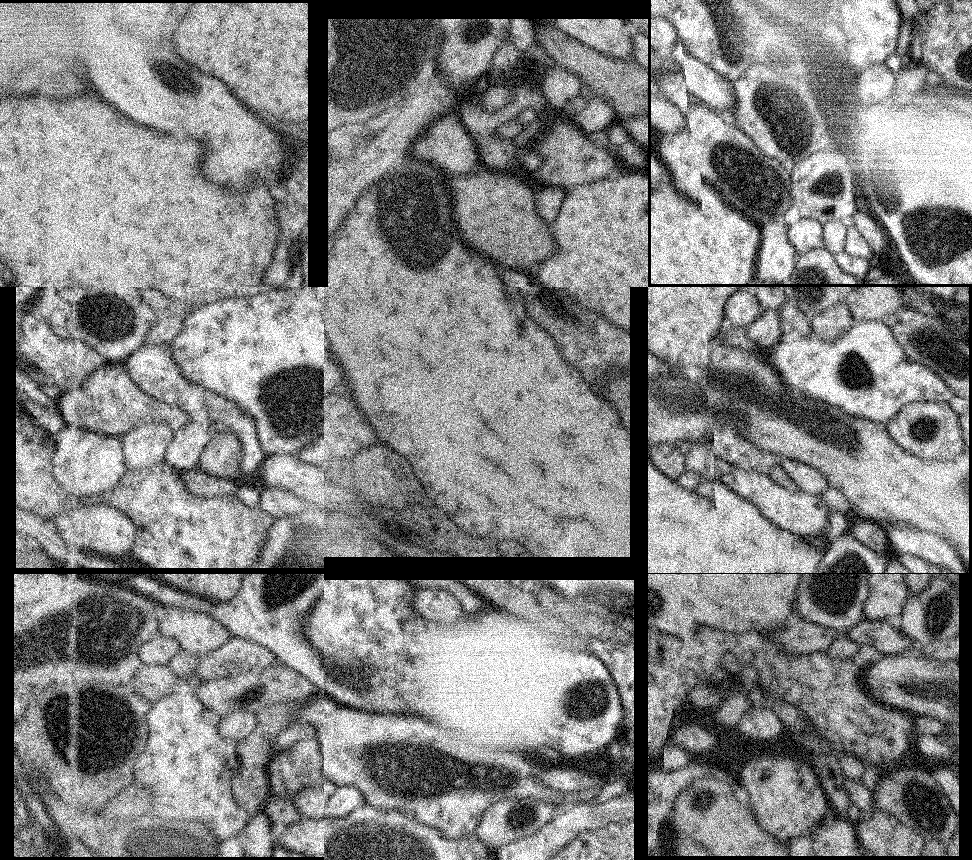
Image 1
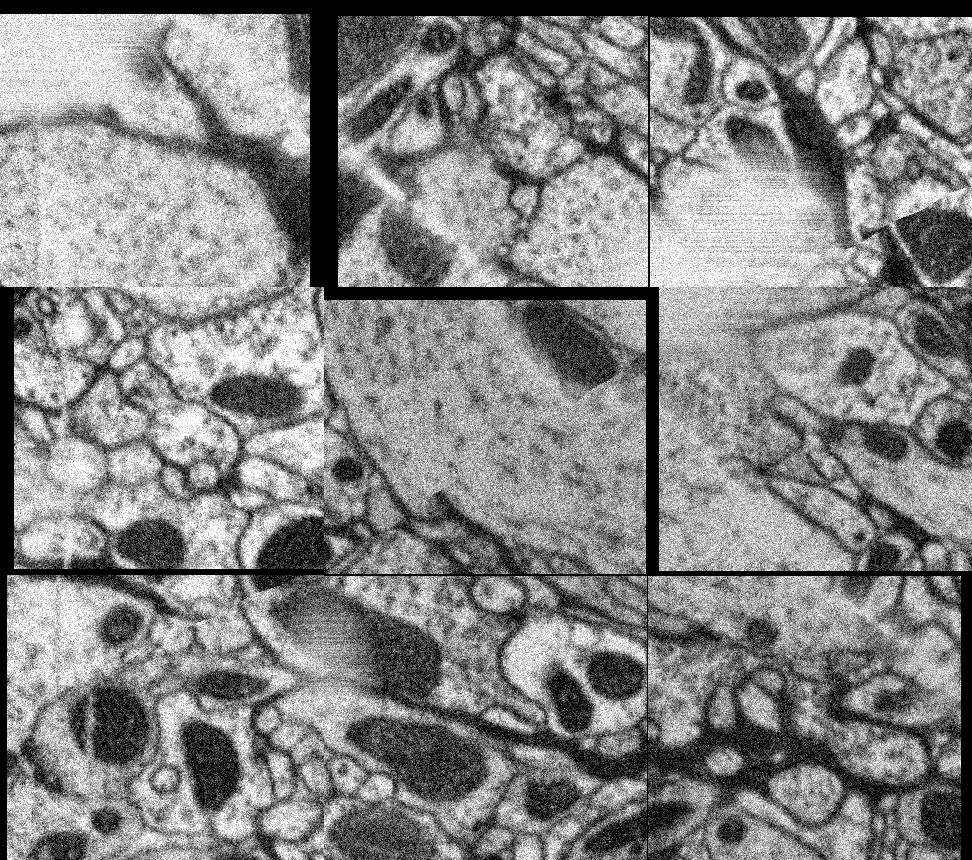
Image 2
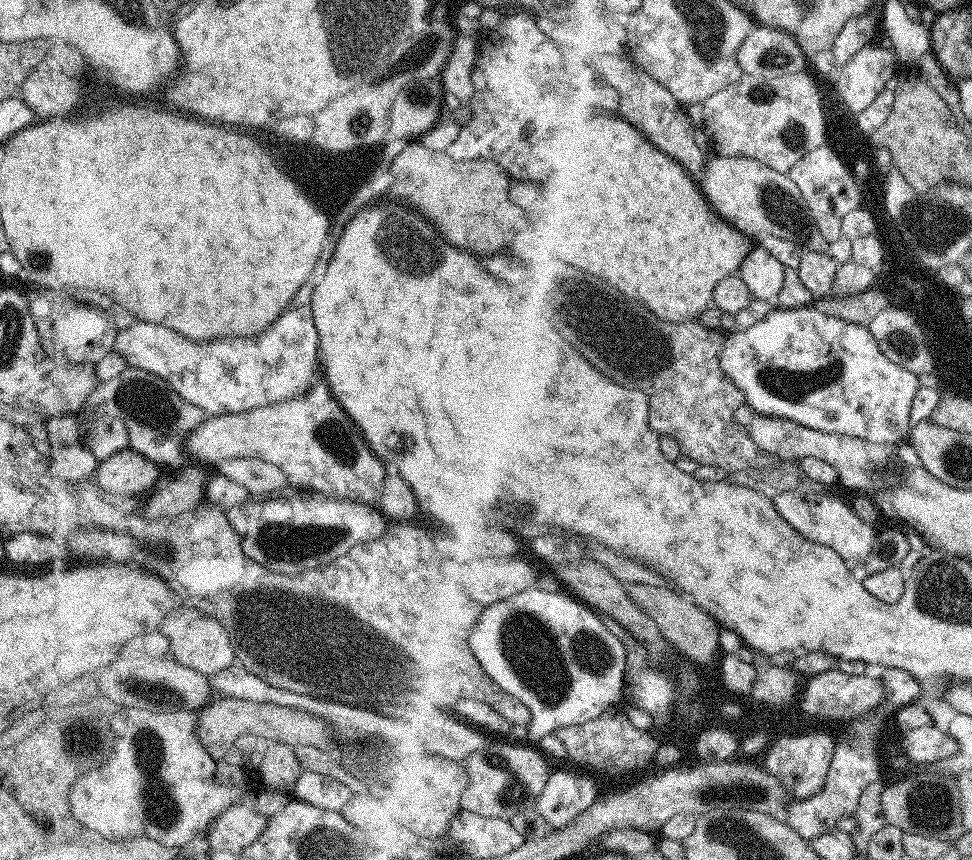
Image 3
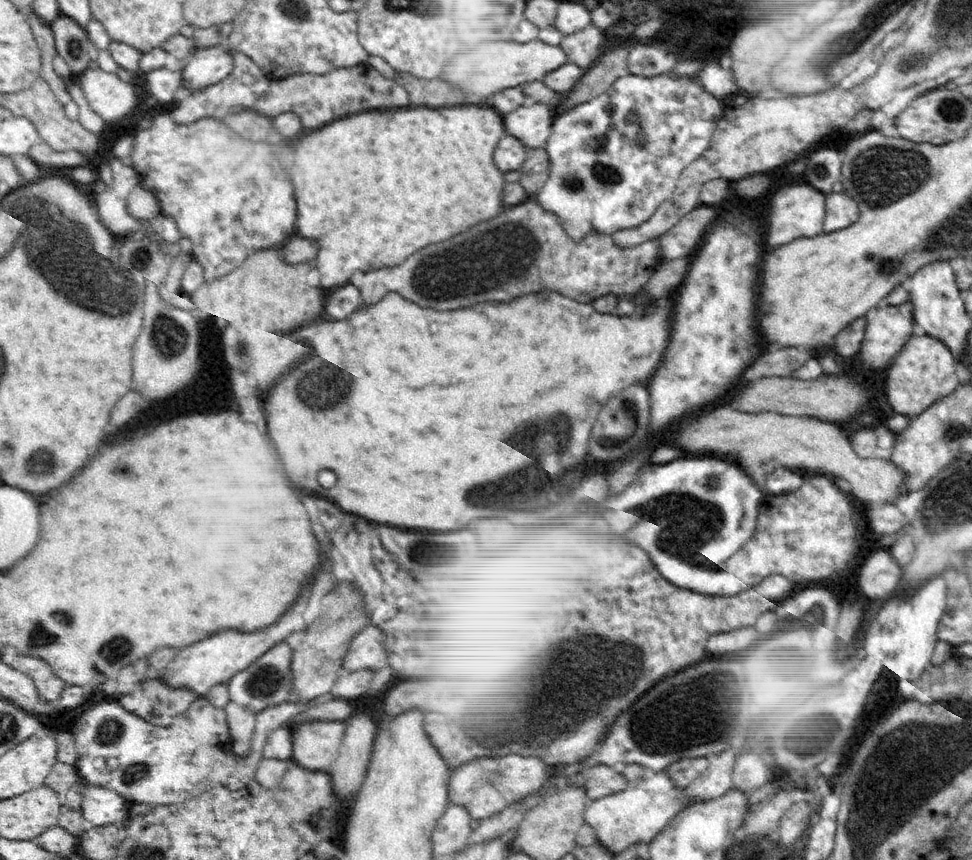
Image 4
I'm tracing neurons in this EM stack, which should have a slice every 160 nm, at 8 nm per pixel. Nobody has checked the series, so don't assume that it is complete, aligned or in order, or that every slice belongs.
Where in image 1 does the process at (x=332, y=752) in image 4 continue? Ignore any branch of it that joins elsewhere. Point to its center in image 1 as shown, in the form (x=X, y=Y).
(x=146, y=446)

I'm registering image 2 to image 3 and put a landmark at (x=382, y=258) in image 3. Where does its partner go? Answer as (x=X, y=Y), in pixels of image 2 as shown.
(x=389, y=278)

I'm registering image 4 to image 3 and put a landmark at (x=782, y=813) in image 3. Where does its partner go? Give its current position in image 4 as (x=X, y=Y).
(x=960, y=439)

